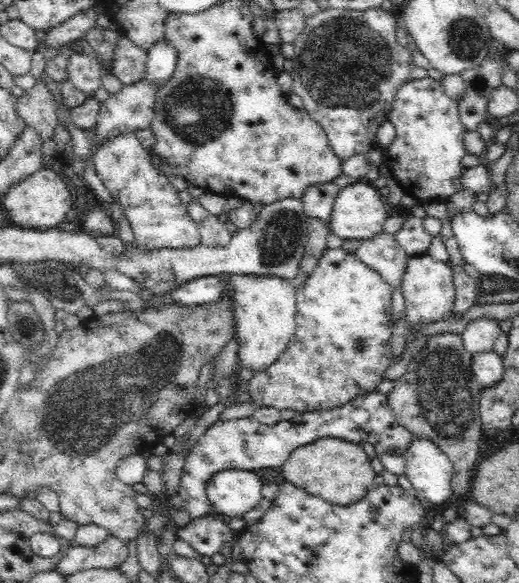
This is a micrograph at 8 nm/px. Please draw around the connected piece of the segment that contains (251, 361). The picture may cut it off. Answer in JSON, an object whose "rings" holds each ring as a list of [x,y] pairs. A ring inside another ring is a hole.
{"rings":[[[233,274],[229,283],[234,289],[232,308],[236,317],[236,342],[239,344],[238,370],[248,369],[252,375],[265,371],[289,347],[296,330],[296,301],[291,282],[281,277],[257,277]]]}

